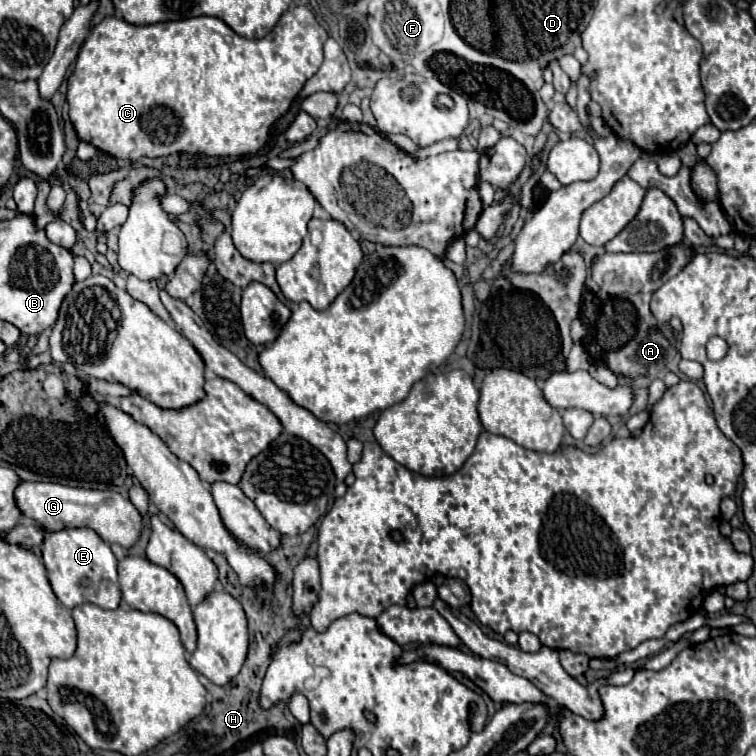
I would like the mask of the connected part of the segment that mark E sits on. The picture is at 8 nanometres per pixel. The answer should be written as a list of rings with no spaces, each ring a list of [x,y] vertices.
[[[66,528],[52,532],[42,544],[42,558],[48,570],[50,586],[62,606],[74,608],[84,602],[92,602],[100,608],[114,610],[120,604],[120,588],[116,574],[116,556],[96,532],[90,528]]]

